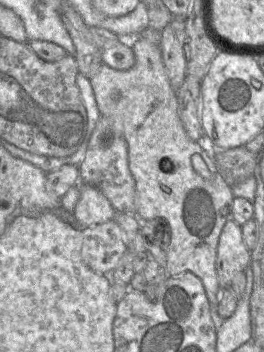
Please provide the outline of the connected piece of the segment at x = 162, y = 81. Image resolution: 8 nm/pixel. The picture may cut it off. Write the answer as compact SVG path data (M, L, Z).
M139 38L132 50L135 65L127 71L119 71L103 64L90 79L100 114L119 124L128 147L129 169L136 185L136 217L140 221L162 219L169 232L169 245L165 268L169 276L191 272L202 281L210 302L210 312L218 328L224 318L218 315L217 307L221 286L216 271L216 255L219 237L230 212L234 195L231 187L219 173L215 161L192 141L180 120L176 93L172 89L162 60L161 48L148 39Z

